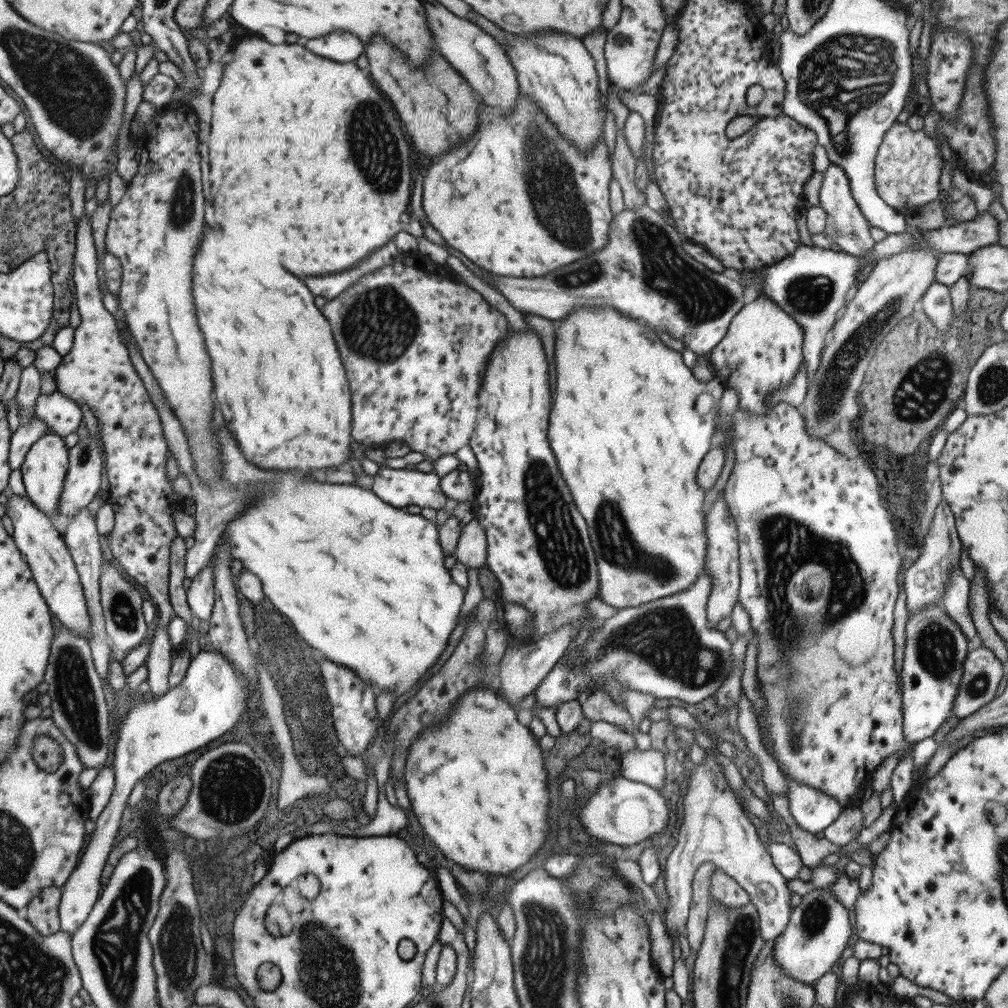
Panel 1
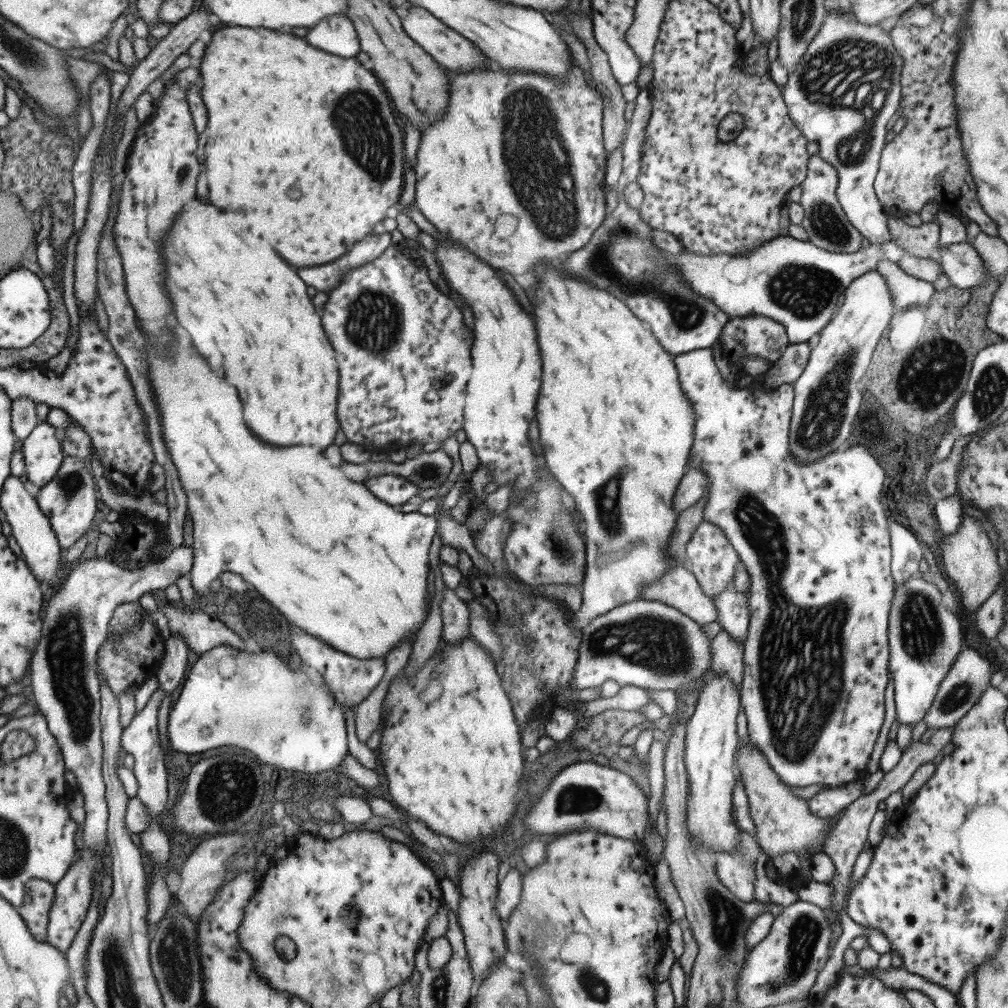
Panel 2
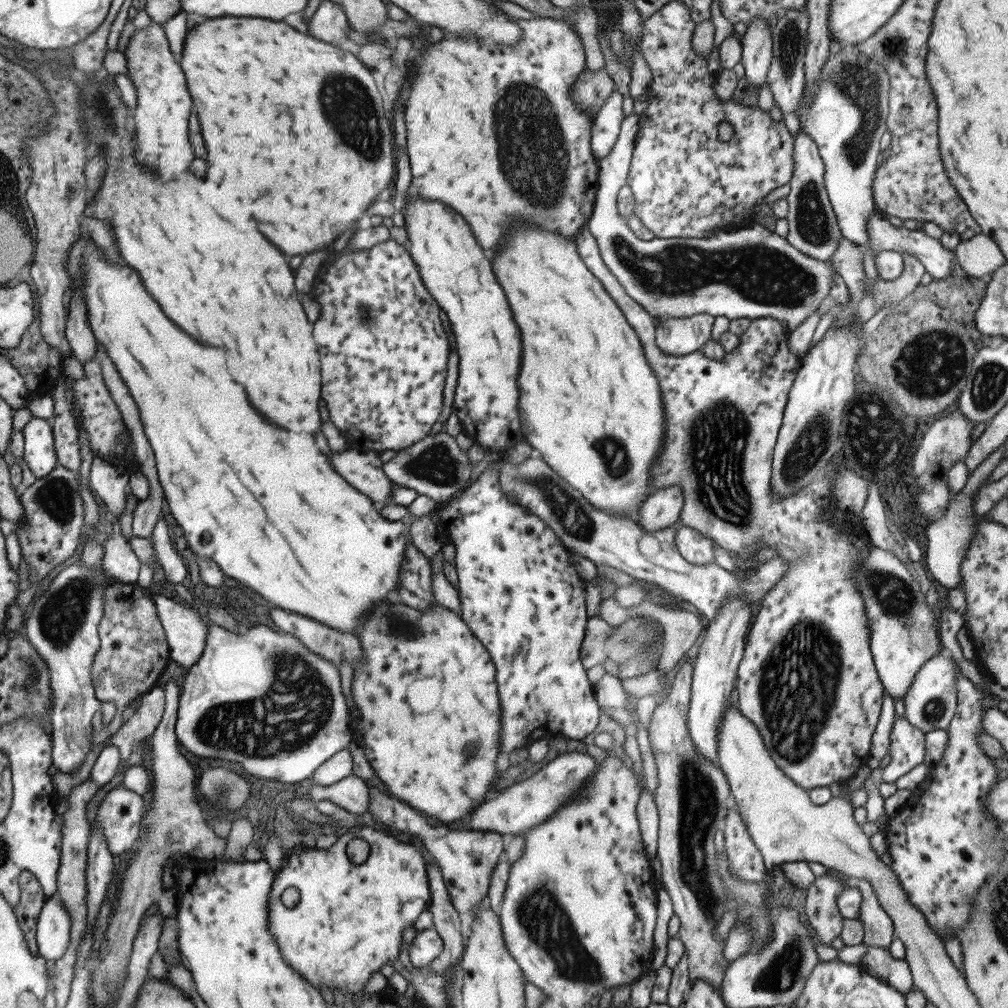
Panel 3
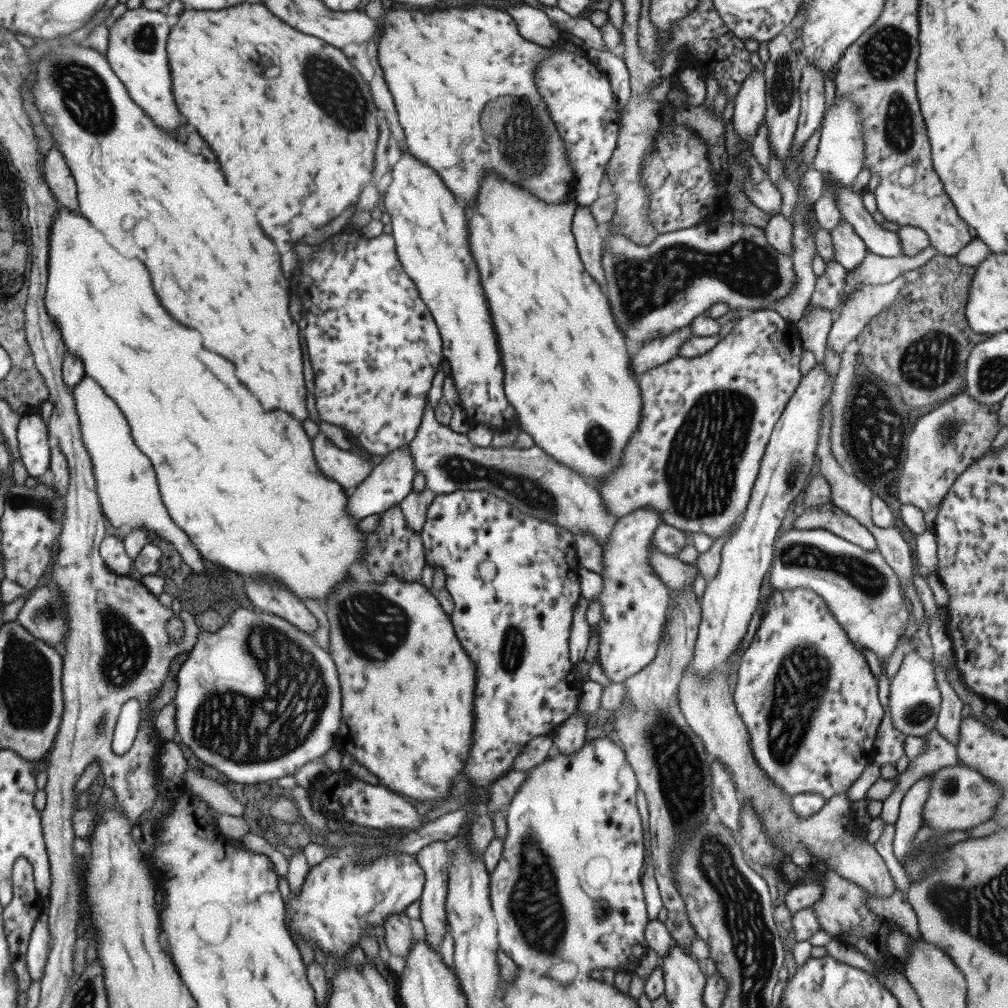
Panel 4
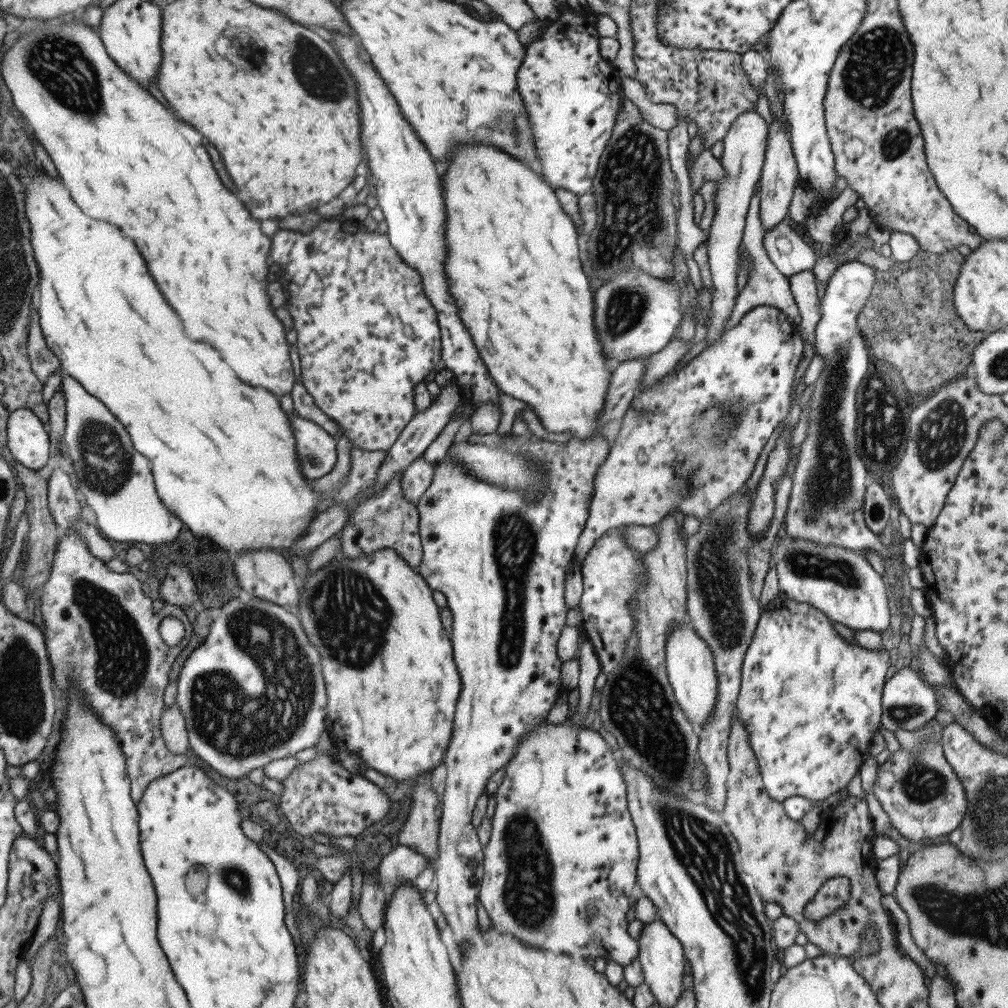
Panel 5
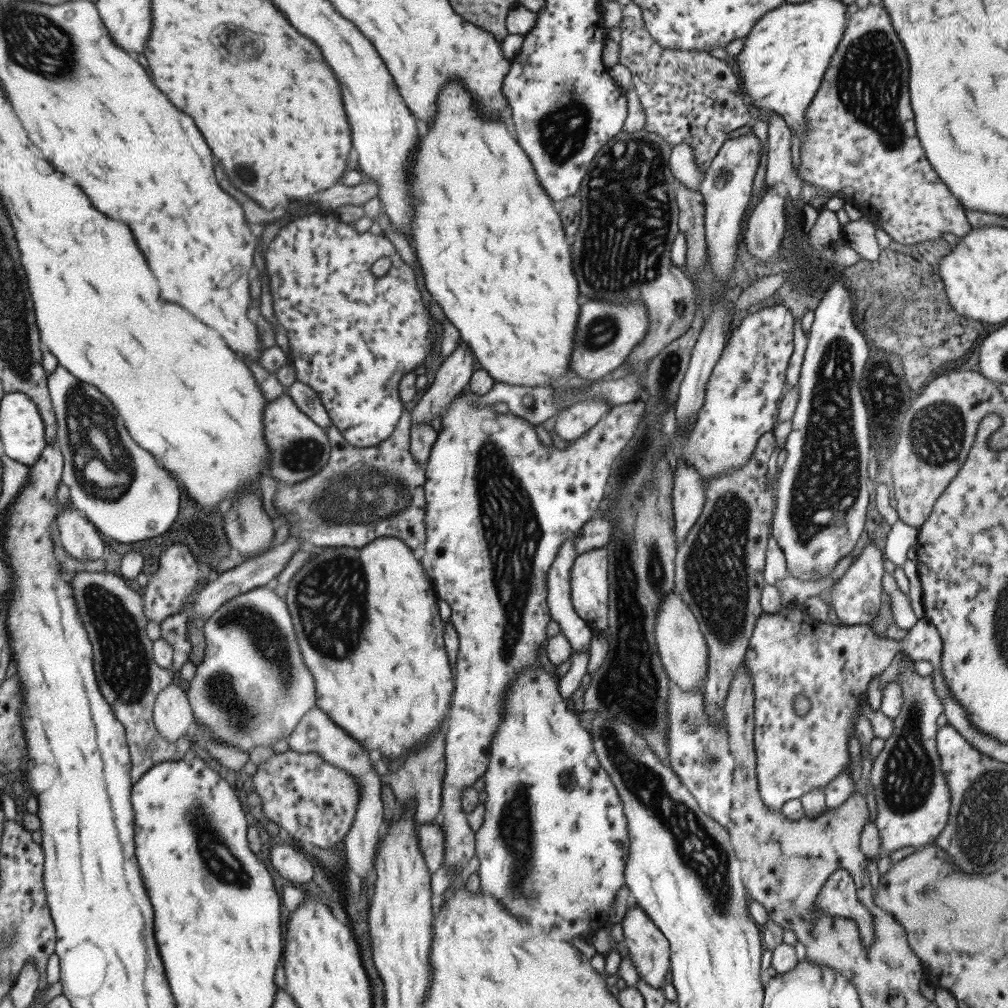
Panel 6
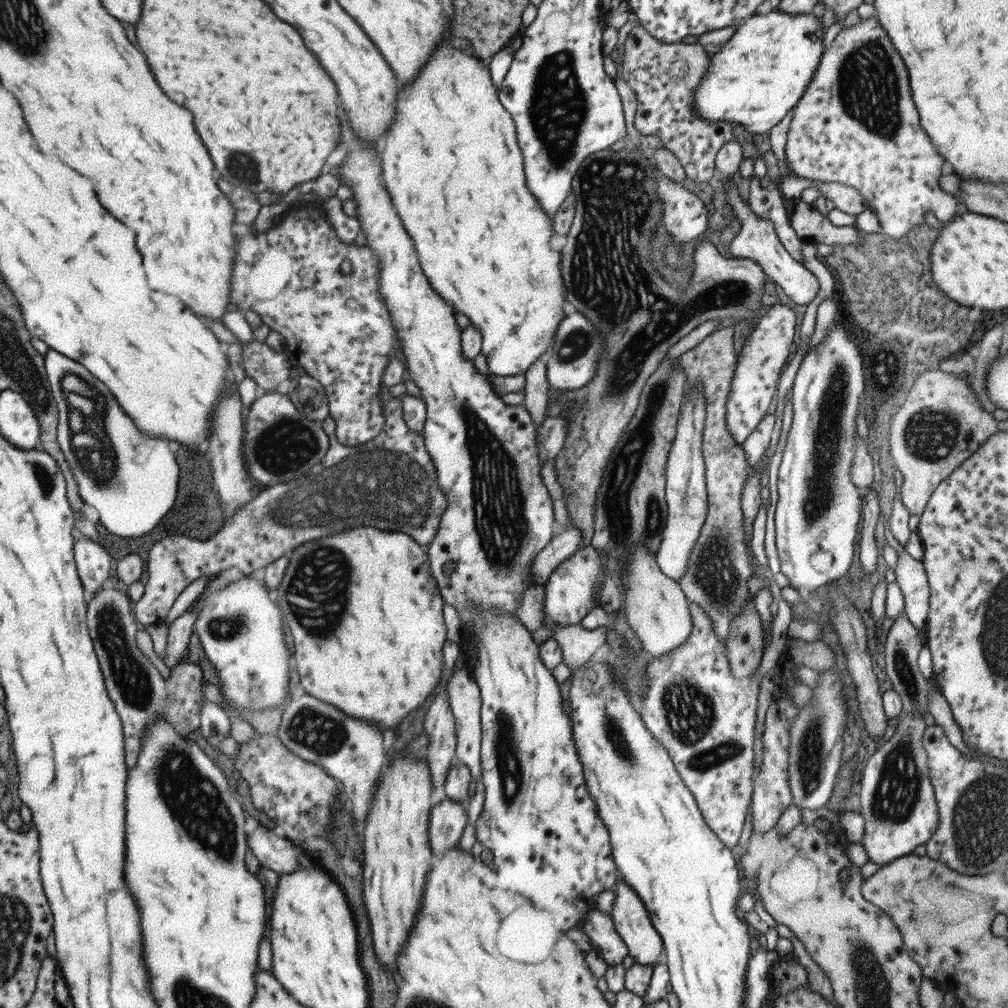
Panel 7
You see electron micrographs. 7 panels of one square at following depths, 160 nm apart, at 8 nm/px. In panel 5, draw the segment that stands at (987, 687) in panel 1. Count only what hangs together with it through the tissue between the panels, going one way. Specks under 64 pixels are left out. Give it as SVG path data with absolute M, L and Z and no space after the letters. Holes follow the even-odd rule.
M911 665L897 670L883 685L880 698L881 714L880 722L883 728L893 732L905 729L913 731L933 719L936 708L934 692Z

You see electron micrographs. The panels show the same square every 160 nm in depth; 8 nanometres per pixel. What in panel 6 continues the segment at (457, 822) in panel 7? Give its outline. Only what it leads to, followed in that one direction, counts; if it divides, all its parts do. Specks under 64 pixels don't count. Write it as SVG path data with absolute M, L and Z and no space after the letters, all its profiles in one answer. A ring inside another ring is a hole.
M426 822L416 829L418 845L430 875L444 862L444 834L437 823Z

